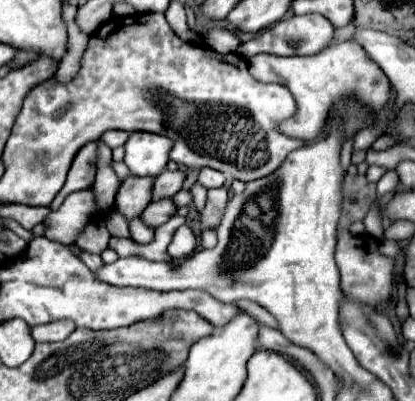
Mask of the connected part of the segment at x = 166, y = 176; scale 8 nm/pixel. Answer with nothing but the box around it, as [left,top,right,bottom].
[151,171,185,201]

